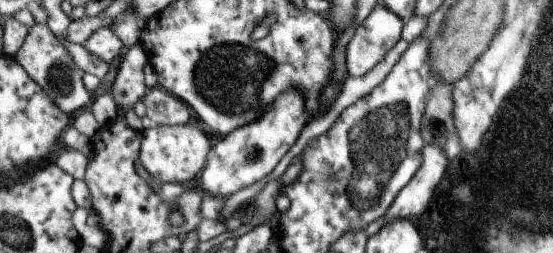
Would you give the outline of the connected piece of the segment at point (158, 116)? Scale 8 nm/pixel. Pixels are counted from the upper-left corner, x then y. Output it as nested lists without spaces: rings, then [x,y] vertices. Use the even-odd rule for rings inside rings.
[[[150,88],[142,101],[146,106],[146,115],[156,125],[180,126],[194,121],[187,103],[167,89]]]

